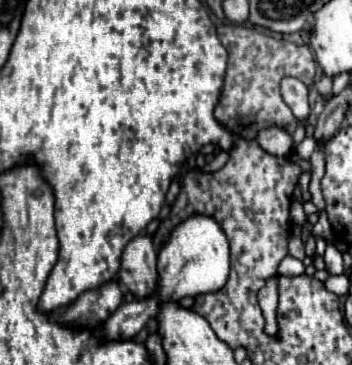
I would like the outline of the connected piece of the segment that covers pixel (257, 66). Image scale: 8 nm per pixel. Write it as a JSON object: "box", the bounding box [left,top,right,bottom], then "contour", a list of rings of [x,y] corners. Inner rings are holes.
{"box":[214,24,316,140],"contour":[[[238,24],[218,26],[218,38],[228,50],[228,70],[220,102],[214,110],[216,120],[228,132],[242,136],[246,140],[254,140],[258,136],[258,130],[268,124],[292,134],[298,124],[294,122],[290,108],[284,104],[280,96],[280,80],[286,76],[294,76],[302,80],[306,86],[314,84],[316,64],[310,46],[296,46],[288,40],[276,40],[272,36],[256,32],[250,26]]]}

